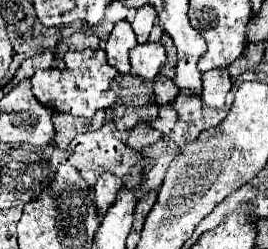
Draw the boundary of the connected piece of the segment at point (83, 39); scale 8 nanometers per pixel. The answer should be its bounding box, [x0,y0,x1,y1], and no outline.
[56,33,100,69]

